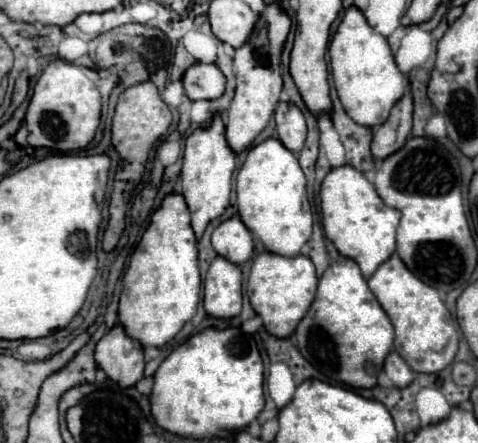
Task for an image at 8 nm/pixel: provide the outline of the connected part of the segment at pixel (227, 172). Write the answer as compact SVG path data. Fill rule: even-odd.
M214 113L212 123L208 127L196 129L186 139L184 165L182 165L182 195L188 201L192 227L198 239L202 237L206 225L224 213L230 201L232 173L236 169L236 153L228 147L224 133L226 133L226 125L222 121L222 113Z

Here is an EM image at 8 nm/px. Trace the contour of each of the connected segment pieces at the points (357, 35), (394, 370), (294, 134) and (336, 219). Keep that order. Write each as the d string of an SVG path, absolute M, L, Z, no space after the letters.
M348 7L330 43L330 67L334 87L346 113L358 125L380 125L388 119L392 105L406 91L406 77L398 69L384 35L376 33L358 7Z
M390 351L388 353L388 357L384 361L384 373L390 377L390 381L396 387L406 387L414 379L412 369L406 365L406 361L396 351Z
M280 101L276 107L276 133L278 139L294 153L298 153L306 139L306 121L298 105L292 101Z
M342 165L328 171L320 187L320 201L326 237L336 245L340 255L352 257L360 265L362 275L368 279L396 249L396 227L400 223L400 213L384 205L376 193L376 187L352 165Z

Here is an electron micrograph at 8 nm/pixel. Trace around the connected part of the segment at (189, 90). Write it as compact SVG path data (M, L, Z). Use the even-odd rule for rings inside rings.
M194 63L192 67L186 69L182 77L184 89L188 99L216 99L224 93L226 79L222 71L216 65L204 65L204 63Z

